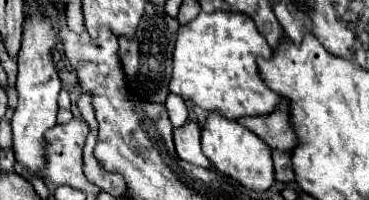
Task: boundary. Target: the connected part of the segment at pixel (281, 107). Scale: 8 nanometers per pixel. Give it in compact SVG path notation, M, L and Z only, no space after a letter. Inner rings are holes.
M287 97L281 99L277 109L265 117L245 117L239 119L249 131L259 135L271 149L293 151L299 143L299 137L291 125L291 101Z

